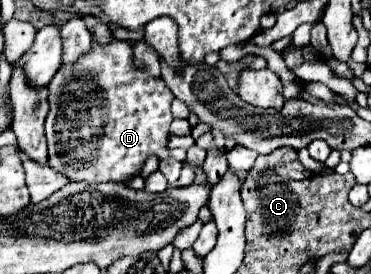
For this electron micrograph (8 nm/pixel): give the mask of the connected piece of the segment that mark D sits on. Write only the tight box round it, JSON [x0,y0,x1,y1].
[45,38,173,184]

